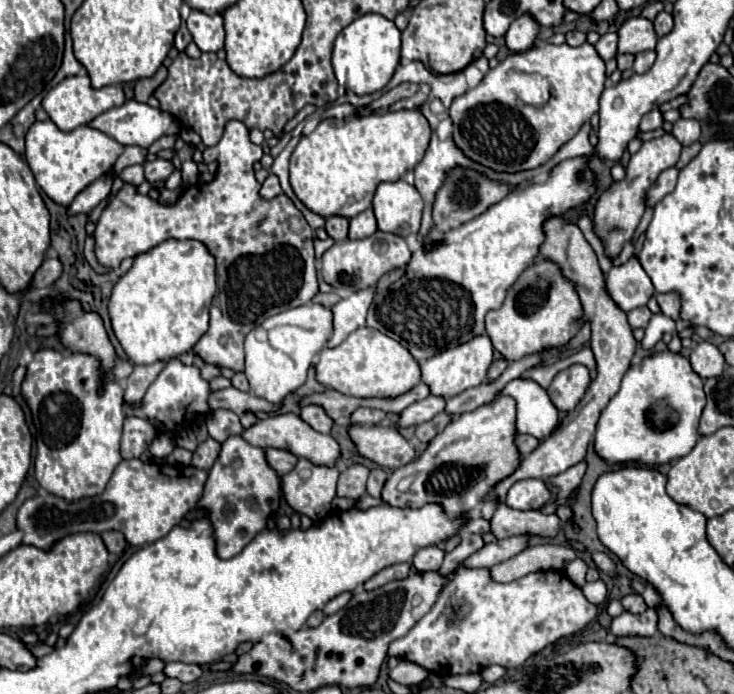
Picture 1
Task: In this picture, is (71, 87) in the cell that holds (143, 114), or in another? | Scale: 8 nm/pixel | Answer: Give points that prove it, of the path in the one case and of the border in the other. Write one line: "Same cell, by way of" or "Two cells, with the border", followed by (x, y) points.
Two cells, with the border (90, 125), (90, 122), (93, 122), (100, 114), (107, 112), (110, 108), (122, 106), (127, 97)

